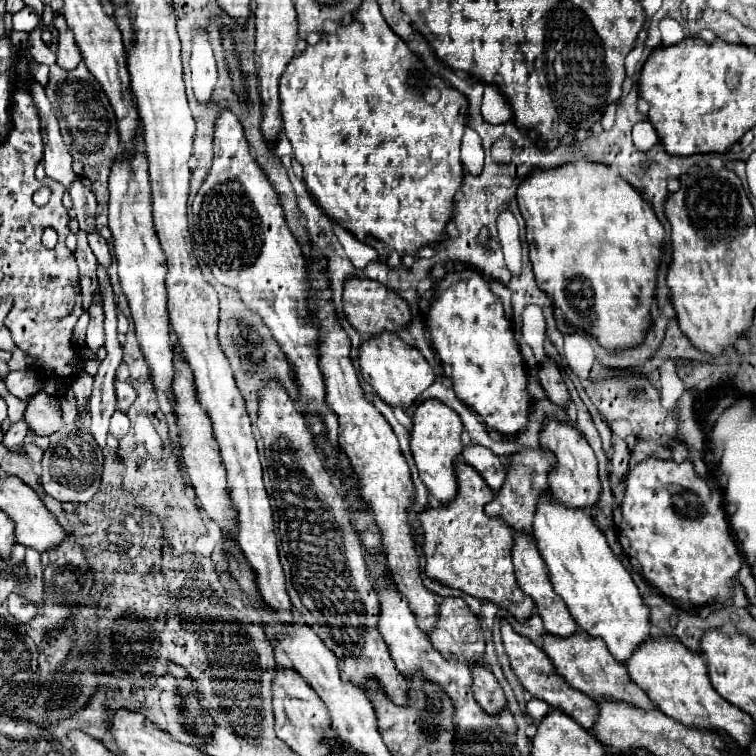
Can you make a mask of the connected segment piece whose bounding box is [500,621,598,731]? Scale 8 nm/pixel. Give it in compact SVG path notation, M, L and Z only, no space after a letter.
M502 621L500 625L500 631L502 631L502 639L504 639L504 647L506 647L506 653L510 657L510 665L514 669L514 673L518 675L518 679L522 681L524 689L536 697L536 699L542 699L546 701L550 707L554 709L562 709L562 713L570 713L570 717L574 717L574 721L578 721L584 729L594 729L594 721L598 717L598 703L594 699L590 699L588 695L572 689L560 675L556 675L556 667L554 663L550 661L550 657L534 643L530 641L528 637L522 637L518 635L508 621Z

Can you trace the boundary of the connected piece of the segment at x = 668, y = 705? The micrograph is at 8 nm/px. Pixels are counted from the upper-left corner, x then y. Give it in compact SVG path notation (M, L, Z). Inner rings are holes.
M658 637L648 639L644 645L636 649L636 653L626 663L630 677L646 691L646 695L654 701L654 705L672 719L682 725L706 729L706 731L722 731L726 733L740 749L748 749L754 741L754 721L722 699L708 679L708 667L702 655L692 653L674 637Z

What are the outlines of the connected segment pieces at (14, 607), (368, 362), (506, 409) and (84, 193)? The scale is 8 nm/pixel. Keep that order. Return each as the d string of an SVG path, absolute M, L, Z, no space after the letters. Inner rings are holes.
M10 593L8 595L8 609L10 609L10 615L18 621L18 623L26 623L28 619L32 619L38 611L36 605L32 605L26 597L18 595L18 593Z
M382 333L380 337L372 337L370 341L366 341L360 347L358 363L366 383L370 383L376 395L390 407L408 409L416 401L416 397L434 383L434 371L424 355L392 333Z
M472 269L446 275L446 279L438 283L436 299L432 301L432 307L428 313L428 331L430 331L432 347L436 349L442 361L444 375L452 381L458 399L470 405L482 417L482 421L496 433L504 437L518 435L528 423L530 405L532 405L530 395L528 395L526 361L520 353L520 345L514 339L514 329L512 329L510 319L504 313L502 301L490 291L490 283L484 281L484 277ZM458 281L464 281L464 289L450 289L450 285Z
M78 177L74 181L74 185L70 187L70 197L72 197L72 203L74 203L79 229L86 233L92 232L95 229L96 215L96 197L94 197L94 193L90 189L86 189L82 185L82 179Z

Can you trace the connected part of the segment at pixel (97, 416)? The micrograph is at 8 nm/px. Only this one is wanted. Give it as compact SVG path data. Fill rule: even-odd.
M98 267L98 277L100 277L100 289L102 289L102 295L104 295L104 315L106 315L106 321L104 321L104 329L106 329L106 359L100 363L98 367L98 373L94 375L94 385L92 385L92 395L90 395L90 433L92 437L96 439L96 443L104 449L106 447L106 435L108 435L108 429L110 429L110 417L112 413L116 411L116 393L114 393L114 373L116 373L116 367L122 363L122 347L116 339L118 331L116 331L116 307L114 307L114 291L112 291L112 285L108 283L108 275L106 275L106 269L104 267Z

